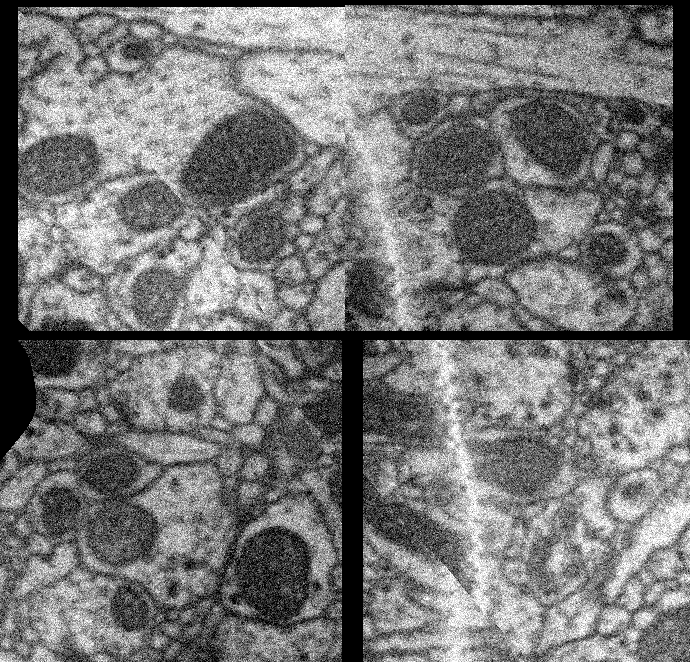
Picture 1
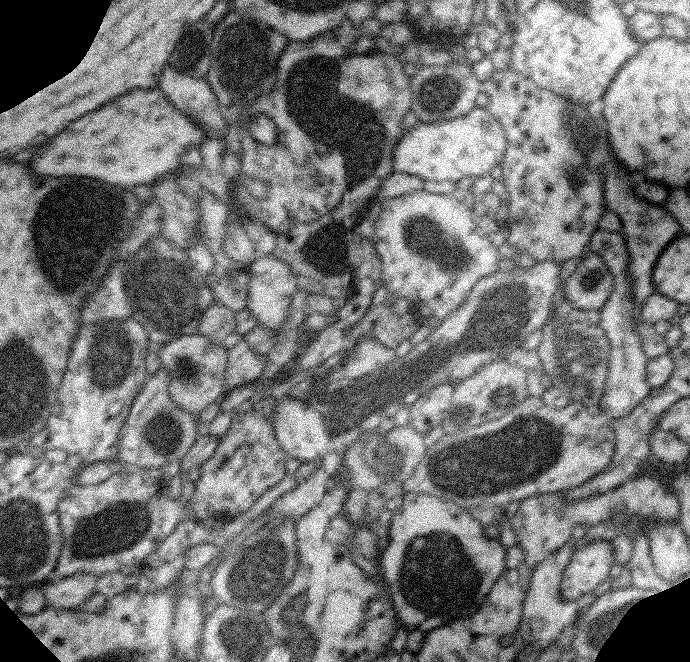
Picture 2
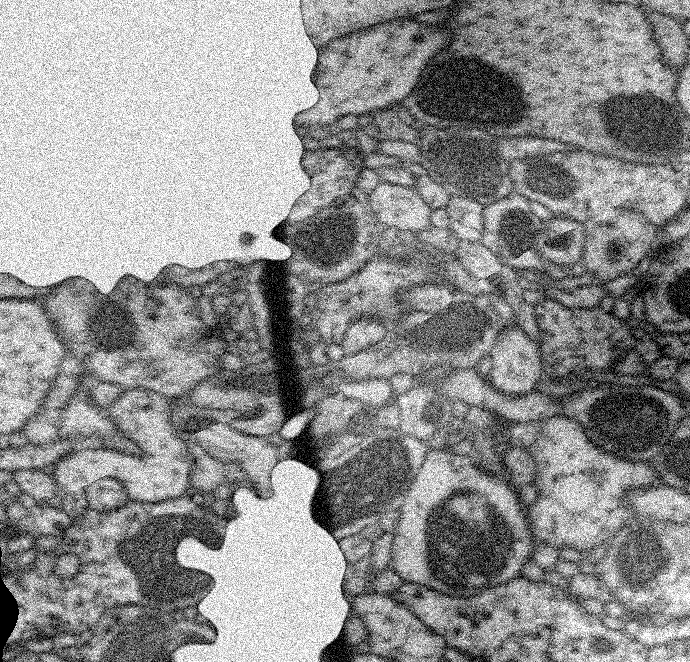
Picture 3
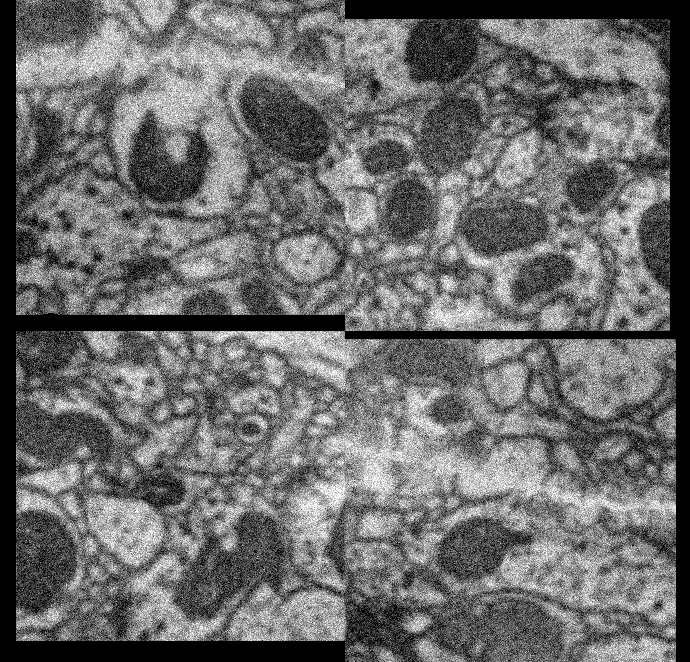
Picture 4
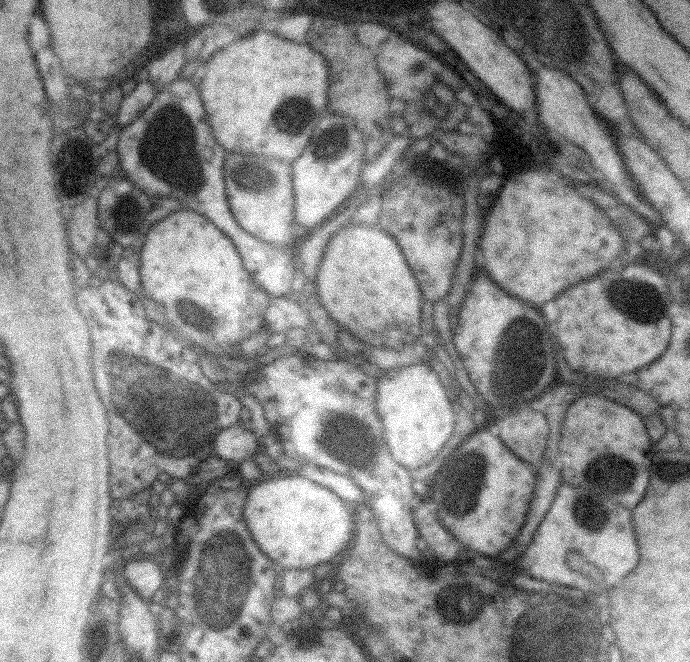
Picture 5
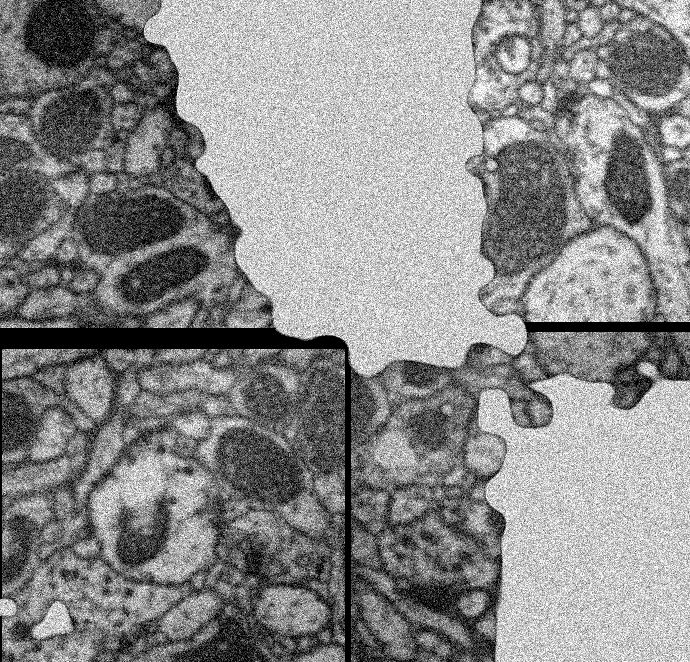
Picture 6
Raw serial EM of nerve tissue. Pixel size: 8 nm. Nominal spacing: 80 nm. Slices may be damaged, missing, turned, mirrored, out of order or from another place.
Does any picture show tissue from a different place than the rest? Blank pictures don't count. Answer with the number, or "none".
5

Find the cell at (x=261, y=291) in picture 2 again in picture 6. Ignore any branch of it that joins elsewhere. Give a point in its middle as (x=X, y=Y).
(x=142, y=157)

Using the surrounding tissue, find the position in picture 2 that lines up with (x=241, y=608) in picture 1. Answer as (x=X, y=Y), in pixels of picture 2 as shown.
(x=434, y=625)

